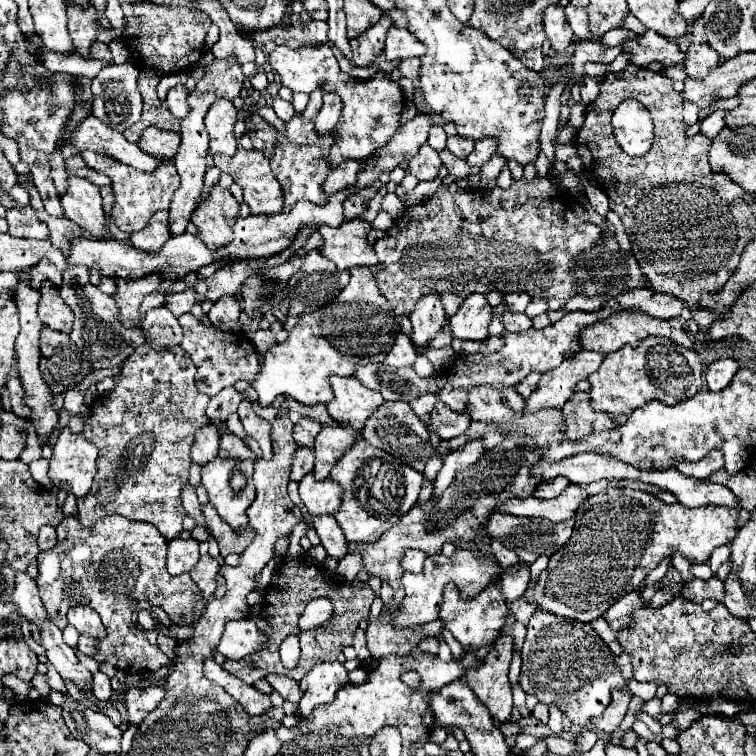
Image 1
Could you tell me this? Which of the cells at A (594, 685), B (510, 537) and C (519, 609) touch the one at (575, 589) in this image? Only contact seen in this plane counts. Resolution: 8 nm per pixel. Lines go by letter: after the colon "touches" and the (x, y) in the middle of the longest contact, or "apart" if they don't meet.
A: touches (565, 616)
B: touches (568, 539)
C: touches (532, 601)

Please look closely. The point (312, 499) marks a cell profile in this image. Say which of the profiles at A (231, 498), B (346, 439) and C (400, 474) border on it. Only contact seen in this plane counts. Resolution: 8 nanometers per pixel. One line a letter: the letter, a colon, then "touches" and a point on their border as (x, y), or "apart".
A: apart
B: touches (317, 478)
C: touches (343, 494)

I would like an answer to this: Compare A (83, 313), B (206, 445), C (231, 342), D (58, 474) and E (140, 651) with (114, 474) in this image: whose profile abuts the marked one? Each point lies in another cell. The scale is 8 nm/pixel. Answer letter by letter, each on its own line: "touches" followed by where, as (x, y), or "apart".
A: touches (134, 350)
B: touches (194, 441)
C: touches (195, 371)
D: touches (97, 463)
E: touches (127, 519)

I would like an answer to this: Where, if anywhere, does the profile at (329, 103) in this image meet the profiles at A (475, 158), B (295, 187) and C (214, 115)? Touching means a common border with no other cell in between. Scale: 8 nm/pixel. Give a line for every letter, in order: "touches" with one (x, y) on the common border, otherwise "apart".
A: apart
B: touches (316, 131)
C: apart

